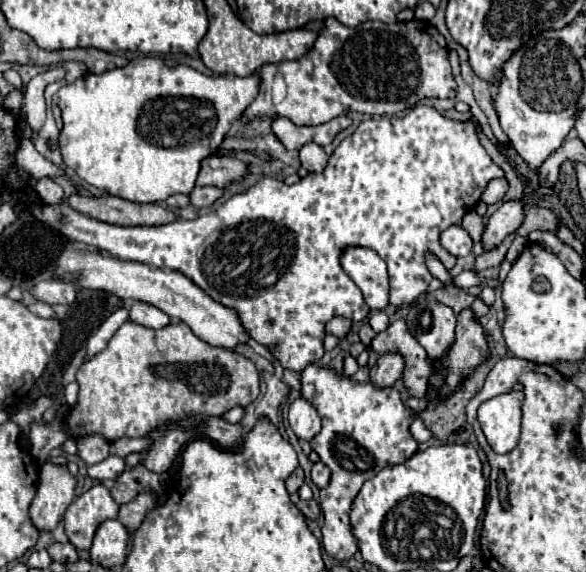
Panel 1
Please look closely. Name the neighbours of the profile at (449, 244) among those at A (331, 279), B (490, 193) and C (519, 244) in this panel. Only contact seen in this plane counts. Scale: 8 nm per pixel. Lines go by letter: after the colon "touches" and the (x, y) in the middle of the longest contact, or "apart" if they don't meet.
A: touches (442, 244)
B: apart
C: apart

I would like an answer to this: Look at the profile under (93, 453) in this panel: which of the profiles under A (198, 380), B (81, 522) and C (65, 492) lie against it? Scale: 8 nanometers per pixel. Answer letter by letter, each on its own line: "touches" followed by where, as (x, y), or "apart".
A: touches (94, 433)
B: apart
C: apart

